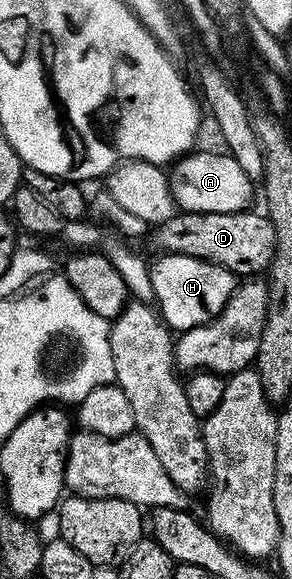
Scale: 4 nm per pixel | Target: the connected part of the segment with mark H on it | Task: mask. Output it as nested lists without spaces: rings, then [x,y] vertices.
[[[167,254],[159,259],[163,260],[150,265],[151,281],[155,291],[154,303],[168,329],[182,334],[190,328],[218,321],[222,317],[223,308],[235,292],[237,285],[235,273],[192,256]]]

